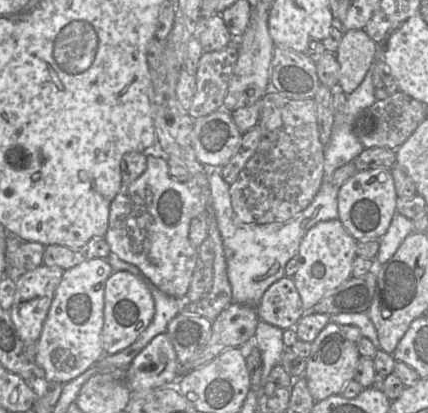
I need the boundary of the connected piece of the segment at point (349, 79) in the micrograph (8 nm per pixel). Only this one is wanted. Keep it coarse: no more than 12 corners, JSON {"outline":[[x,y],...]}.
{"outline":[[363,29],[347,30],[334,54],[339,81],[332,94],[352,93],[376,56]]}

